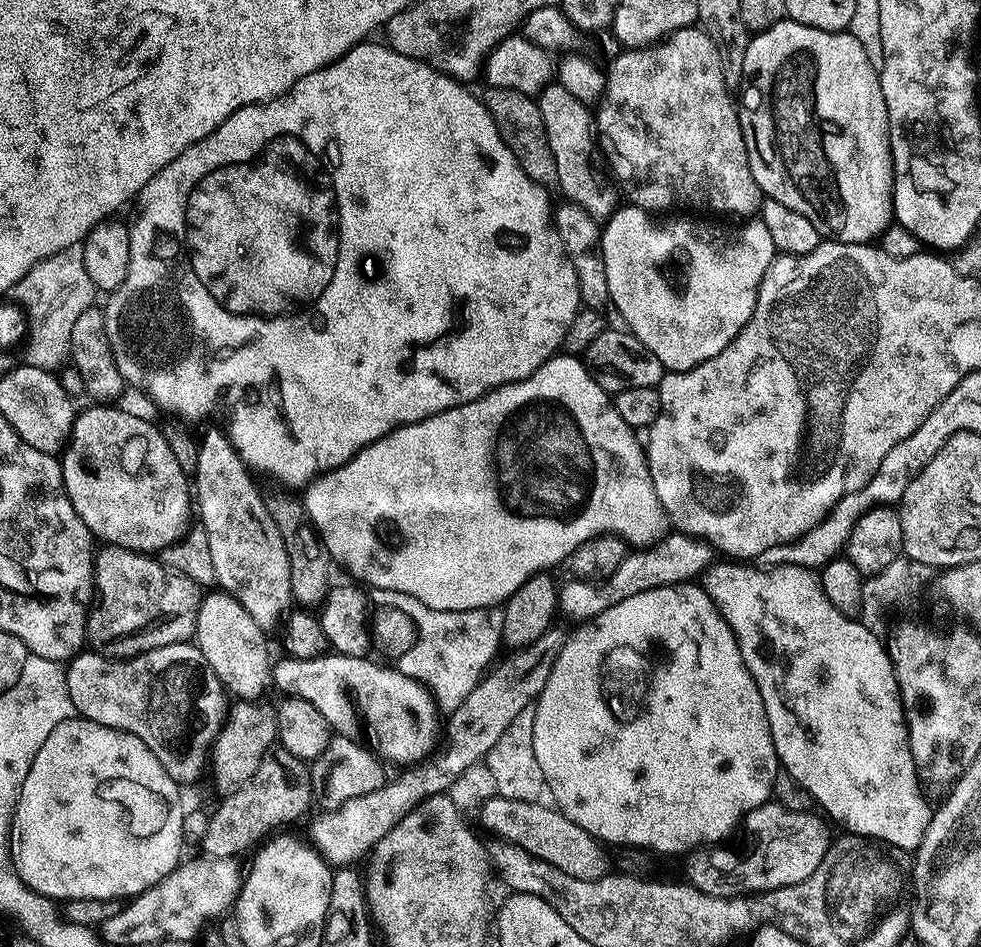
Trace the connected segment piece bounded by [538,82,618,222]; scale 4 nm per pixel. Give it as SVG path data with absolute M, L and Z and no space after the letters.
M553 82L538 94L538 120L544 129L551 167L556 167L556 180L564 191L563 199L567 203L576 204L591 220L597 222L608 220L618 208L617 185L610 179L609 173L602 167L601 157L597 155L598 144L594 139L594 118L589 109L560 83Z

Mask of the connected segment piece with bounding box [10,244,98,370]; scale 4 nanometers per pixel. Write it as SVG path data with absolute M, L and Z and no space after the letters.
M80 244L58 250L58 254L38 262L26 278L14 285L11 299L26 317L27 363L36 368L56 370L63 360L69 359L70 330L74 330L74 322L82 315L82 310L93 307L92 295L97 295L97 292L98 289L90 282L90 274L86 274Z

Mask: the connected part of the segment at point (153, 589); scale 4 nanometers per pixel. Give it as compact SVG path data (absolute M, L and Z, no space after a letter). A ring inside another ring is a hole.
M115 546L101 549L94 556L98 599L91 609L86 633L91 651L109 658L127 658L195 637L201 586L163 568L151 555Z

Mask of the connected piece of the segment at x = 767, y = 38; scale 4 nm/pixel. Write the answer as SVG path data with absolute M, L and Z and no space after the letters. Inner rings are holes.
M790 19L779 20L765 32L755 33L748 41L746 58L742 62L741 77L744 81L744 93L738 96L740 125L748 151L750 170L754 174L754 182L758 182L761 193L774 202L782 202L782 206L790 206L790 210L798 210L802 218L810 218L820 232L821 237L838 240L841 244L866 244L884 235L889 224L893 223L892 210L892 148L888 144L888 115L886 104L880 90L878 71L870 66L862 45L850 32L827 32L799 24Z

